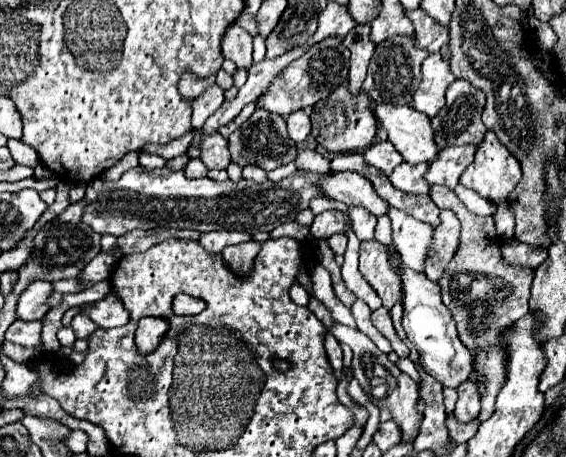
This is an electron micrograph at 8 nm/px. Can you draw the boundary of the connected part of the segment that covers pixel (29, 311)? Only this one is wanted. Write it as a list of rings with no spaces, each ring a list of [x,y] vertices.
[[[45,281],[31,283],[23,291],[23,295],[19,297],[17,319],[21,319],[21,321],[37,321],[37,319],[41,319],[49,311],[49,307],[45,303],[49,291],[51,291],[51,283],[45,283]]]

